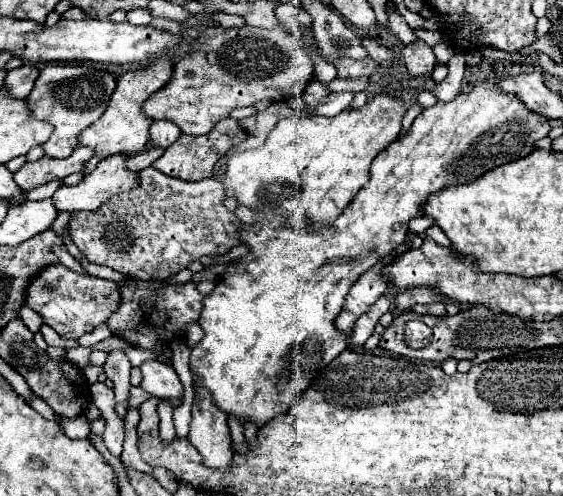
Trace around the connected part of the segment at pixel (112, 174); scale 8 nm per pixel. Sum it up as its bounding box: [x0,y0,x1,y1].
[54,154,138,212]

